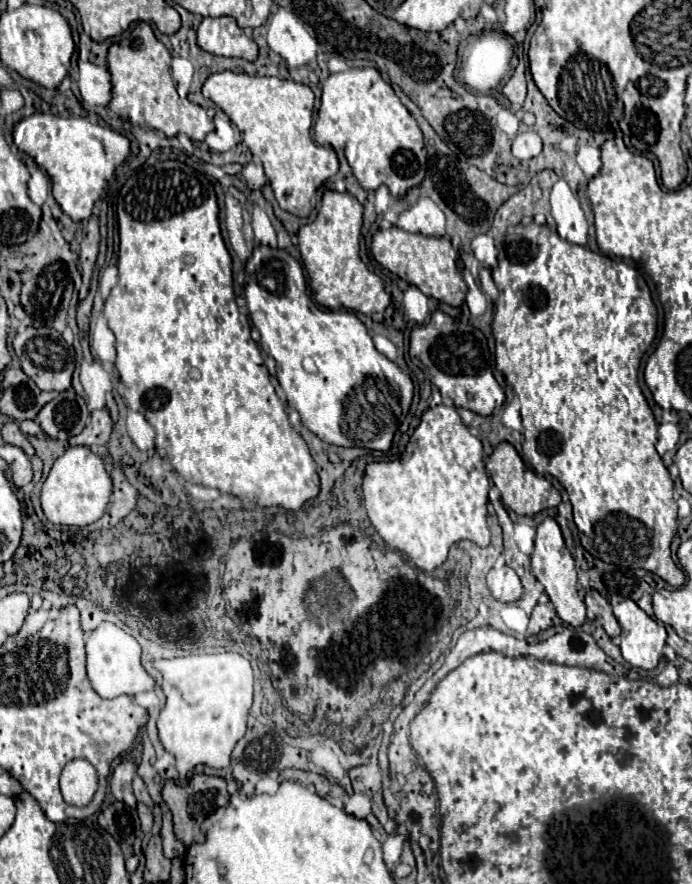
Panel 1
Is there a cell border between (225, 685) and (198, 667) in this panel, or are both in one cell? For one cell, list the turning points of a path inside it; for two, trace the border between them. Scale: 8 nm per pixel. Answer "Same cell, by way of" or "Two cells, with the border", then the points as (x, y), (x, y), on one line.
Same cell, by way of (211, 678)

